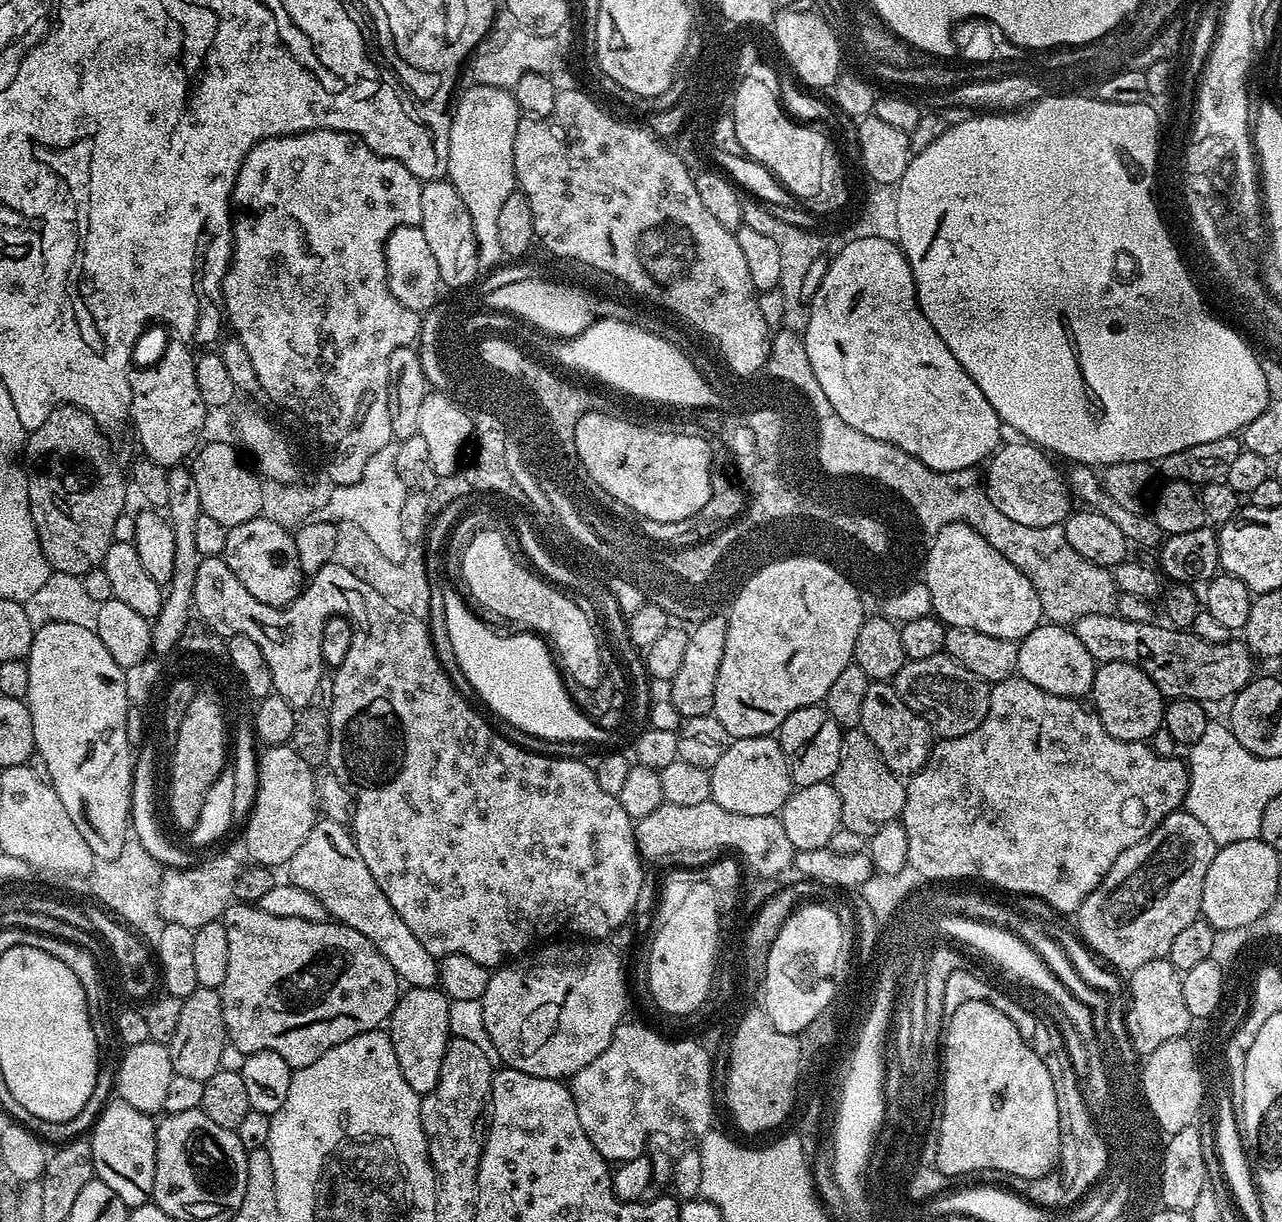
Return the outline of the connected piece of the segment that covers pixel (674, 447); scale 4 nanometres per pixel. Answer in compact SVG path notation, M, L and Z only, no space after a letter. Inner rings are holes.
M588 411L582 413L577 422L577 443L579 444L580 455L583 456L585 465L591 469L592 476L600 481L609 492L615 492L616 496L632 507L638 509L640 516L650 518L654 522L682 522L682 518L690 518L694 514L698 514L698 510L702 510L702 506L706 506L706 502L712 493L712 445L706 439L703 440L700 436L687 436L684 432L672 432L672 430L665 430L662 434L647 434L643 429L630 428L627 424L623 424L624 416L617 414L612 420L604 419L604 412Z

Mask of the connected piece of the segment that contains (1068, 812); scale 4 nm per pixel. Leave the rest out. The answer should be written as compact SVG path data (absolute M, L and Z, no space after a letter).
M1019 674L1011 676L991 685L988 693L988 713L978 726L978 730L970 730L970 734L941 739L933 743L932 753L922 768L906 780L906 806L902 823L906 830L906 846L908 855L915 861L920 872L928 876L967 876L977 875L989 880L999 881L1008 888L1027 889L1046 896L1051 903L1059 905L1064 914L1072 914L1079 909L1080 903L1098 887L1102 878L1114 866L1114 858L1122 854L1122 850L1130 850L1142 838L1146 838L1171 812L1181 811L1188 793L1188 765L1176 756L1162 758L1154 754L1151 743L1143 740L1123 740L1114 738L1106 726L1096 716L1091 707L1083 708L1079 699L1071 696L1050 694L1046 690L1038 690L1034 682L1026 682Z

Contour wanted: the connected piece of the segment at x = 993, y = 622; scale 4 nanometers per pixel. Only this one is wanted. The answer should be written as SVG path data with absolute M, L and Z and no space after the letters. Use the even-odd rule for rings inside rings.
M964 523L950 525L941 532L940 539L932 550L928 574L923 582L930 590L933 613L947 627L978 630L978 634L994 634L994 638L1019 642L1026 638L1026 634L1030 634L1030 630L1042 623L1040 599L1034 586L1030 586L1026 574L1022 574L1022 570L1018 570L1014 562L998 554L998 550L994 550L994 546L990 546L990 542L982 538L982 534L978 534Z

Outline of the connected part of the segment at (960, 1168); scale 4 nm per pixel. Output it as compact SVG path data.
M971 1000L970 1002L965 1002L962 1006L958 1006L958 1010L954 1010L954 1014L947 1017L946 1027L942 1032L942 1095L943 1108L941 1110L939 1141L941 1143L944 1171L952 1172L958 1177L968 1171L978 1173L984 1170L992 1170L997 1174L1005 1172L1008 1176L1021 1176L1021 1181L1027 1182L1047 1176L1061 1163L1060 1120L1062 1121L1062 1111L1058 1088L1051 1080L1050 1071L1047 1070L1043 1059L1035 1052L1031 1043L1024 1040L1022 1034L1018 1034L1018 1026L1014 1026L1014 1022L1010 1022L1010 1018L1006 1018L1006 1014L1001 1014L998 1010L994 1010L994 1006L986 1006L986 1002L974 1002Z

